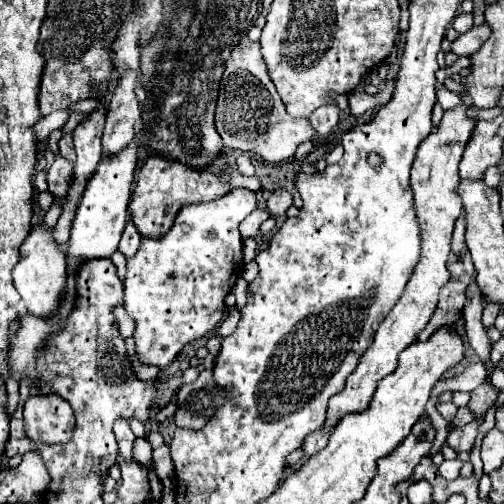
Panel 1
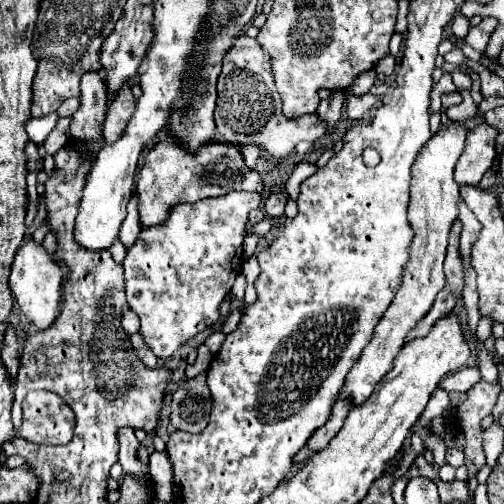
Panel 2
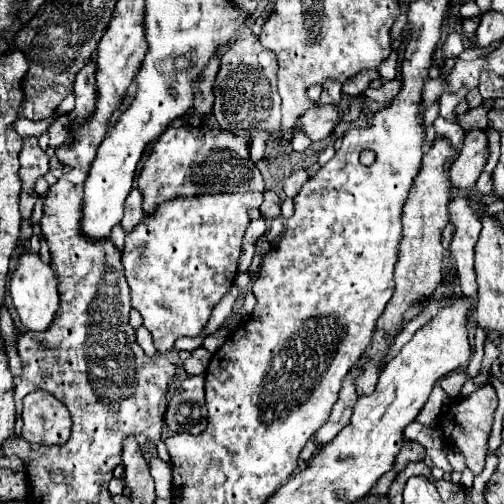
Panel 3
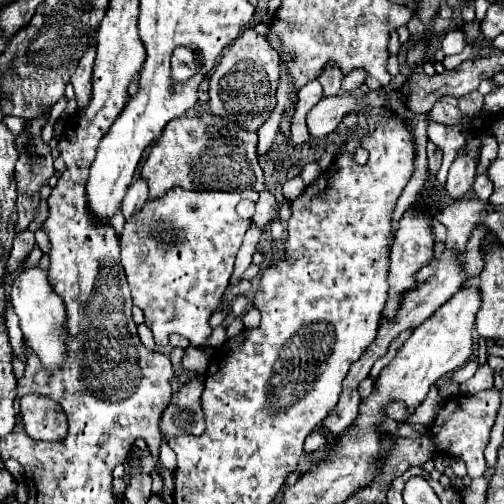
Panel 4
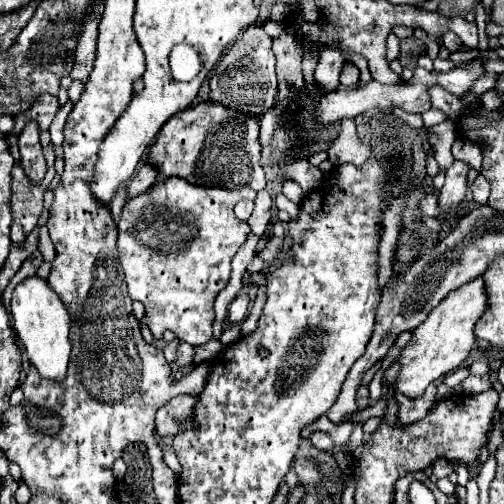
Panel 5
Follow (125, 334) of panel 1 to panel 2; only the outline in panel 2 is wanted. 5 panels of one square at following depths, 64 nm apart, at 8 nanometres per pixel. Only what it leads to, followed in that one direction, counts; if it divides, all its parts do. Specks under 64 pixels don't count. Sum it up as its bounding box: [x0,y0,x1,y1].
[122,310,140,335]

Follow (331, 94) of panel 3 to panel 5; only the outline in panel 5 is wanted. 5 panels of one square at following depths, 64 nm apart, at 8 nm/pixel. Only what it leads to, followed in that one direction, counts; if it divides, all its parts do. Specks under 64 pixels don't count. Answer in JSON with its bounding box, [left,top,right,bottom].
[314,48,344,90]

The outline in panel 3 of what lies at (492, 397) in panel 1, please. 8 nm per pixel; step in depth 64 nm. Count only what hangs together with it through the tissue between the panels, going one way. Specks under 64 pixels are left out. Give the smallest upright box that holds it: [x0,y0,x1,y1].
[440,384,498,476]

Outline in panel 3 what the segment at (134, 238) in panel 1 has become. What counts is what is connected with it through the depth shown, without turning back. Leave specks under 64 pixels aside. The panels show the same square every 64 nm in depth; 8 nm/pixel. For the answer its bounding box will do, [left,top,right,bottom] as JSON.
[122,188,144,232]

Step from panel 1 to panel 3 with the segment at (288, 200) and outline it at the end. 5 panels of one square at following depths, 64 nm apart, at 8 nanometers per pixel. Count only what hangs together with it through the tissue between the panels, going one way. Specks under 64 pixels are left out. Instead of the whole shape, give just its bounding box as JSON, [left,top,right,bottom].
[260,192,280,220]

